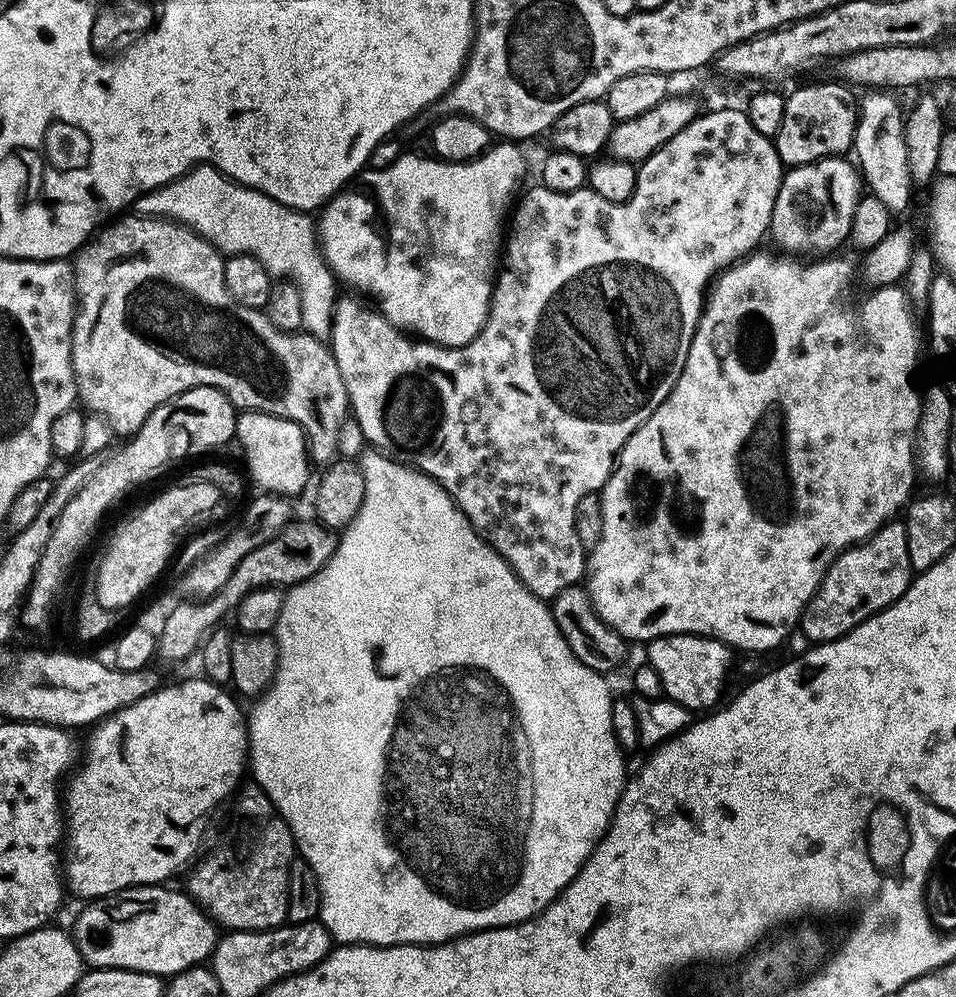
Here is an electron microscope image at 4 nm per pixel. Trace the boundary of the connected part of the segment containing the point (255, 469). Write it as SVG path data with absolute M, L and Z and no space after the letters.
M260 412L241 413L236 424L237 441L244 446L248 462L249 477L261 487L260 490L271 495L285 498L297 498L308 486L312 476L312 460L310 445L304 428L289 420L279 419L277 416L263 415Z

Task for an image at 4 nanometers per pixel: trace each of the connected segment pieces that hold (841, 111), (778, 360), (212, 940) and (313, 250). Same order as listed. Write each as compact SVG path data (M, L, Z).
M808 84L791 93L786 102L786 118L782 130L774 137L778 154L785 169L810 166L814 162L844 158L855 149L856 131L860 125L858 100L852 97L853 89L838 84Z
M757 251L749 256L747 260L742 260L728 271L721 272L718 279L713 283L706 297L704 317L700 320L698 330L692 339L690 354L686 358L686 370L682 370L682 378L678 378L678 386L674 386L670 398L666 398L666 402L662 402L662 406L658 406L658 410L654 410L654 418L650 418L650 422L646 422L646 426L642 426L642 430L638 430L638 434L634 434L634 438L630 438L630 442L620 452L614 474L600 496L602 522L604 523L602 526L602 542L598 542L598 546L591 549L588 556L586 587L590 598L594 602L594 610L598 610L602 622L606 622L606 626L613 628L620 637L629 642L635 642L635 640L651 642L667 636L705 636L711 640L722 642L727 648L731 648L737 653L772 652L775 648L782 647L787 642L788 635L795 628L797 631L801 627L804 611L808 609L808 603L816 597L816 592L822 586L822 582L832 568L833 562L848 549L855 548L857 544L865 544L878 529L885 528L888 524L893 523L897 519L896 512L901 511L900 513L903 513L913 499L914 493L912 491L916 488L916 480L918 481L918 437L920 435L920 419L922 418L924 401L921 389L919 387L916 389L916 384L912 379L915 378L916 367L920 364L922 328L921 325L920 328L916 325L916 316L912 313L914 305L909 300L907 291L900 286L878 288L871 293L873 296L866 297L860 305L850 304L847 302L848 291L852 288L852 279L855 278L856 280L858 276L856 264L852 265L848 260L836 260L840 258L820 258L815 262L805 262L803 259L789 258L784 254L771 256L770 253L764 251Z
M168 886L127 888L117 896L106 896L87 905L76 920L74 939L84 955L85 965L97 968L121 968L131 972L145 972L151 976L171 978L188 968L207 965L216 953L218 925L196 901L183 891L171 892Z
M202 164L199 168L193 168L181 180L176 180L158 189L157 192L152 192L149 196L143 196L134 208L139 215L145 218L159 218L183 224L185 228L192 229L204 240L209 240L225 257L253 256L258 258L258 262L266 266L266 270L273 278L287 278L296 284L301 292L302 314L304 315L303 331L318 341L331 341L332 327L336 321L338 281L336 275L328 267L328 261L324 258L317 221L309 213L295 212L293 208L274 202L274 198L266 194L244 188L241 184L229 180L227 176L220 175L220 171L211 164Z

